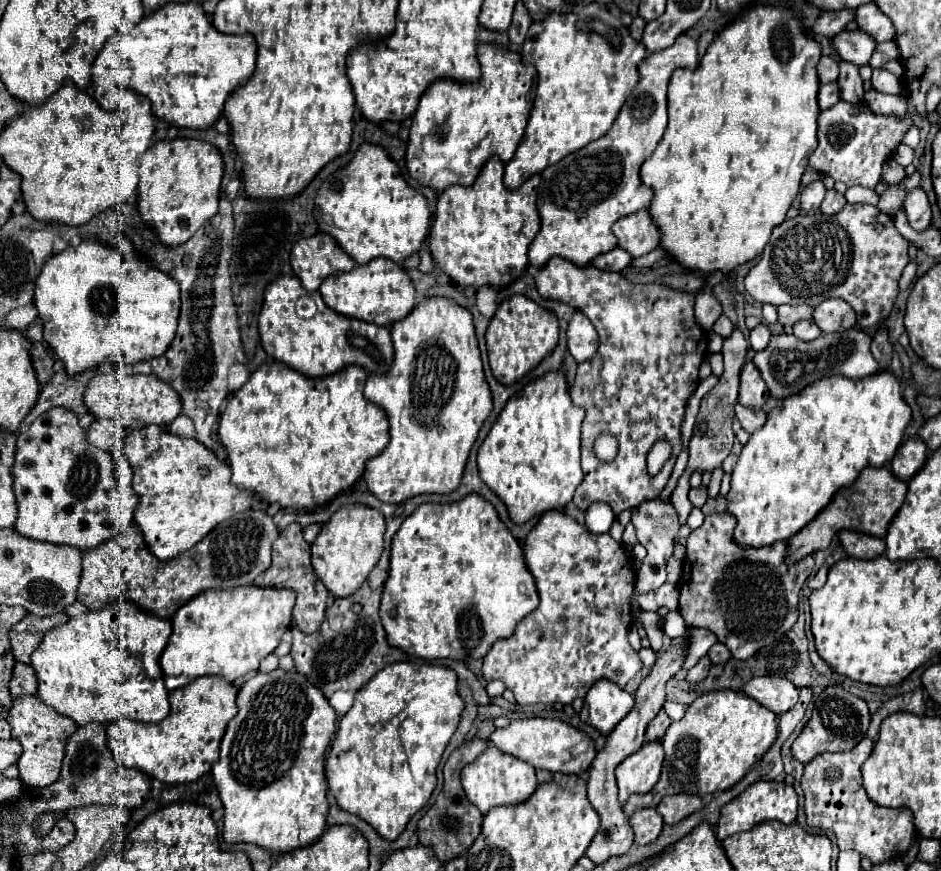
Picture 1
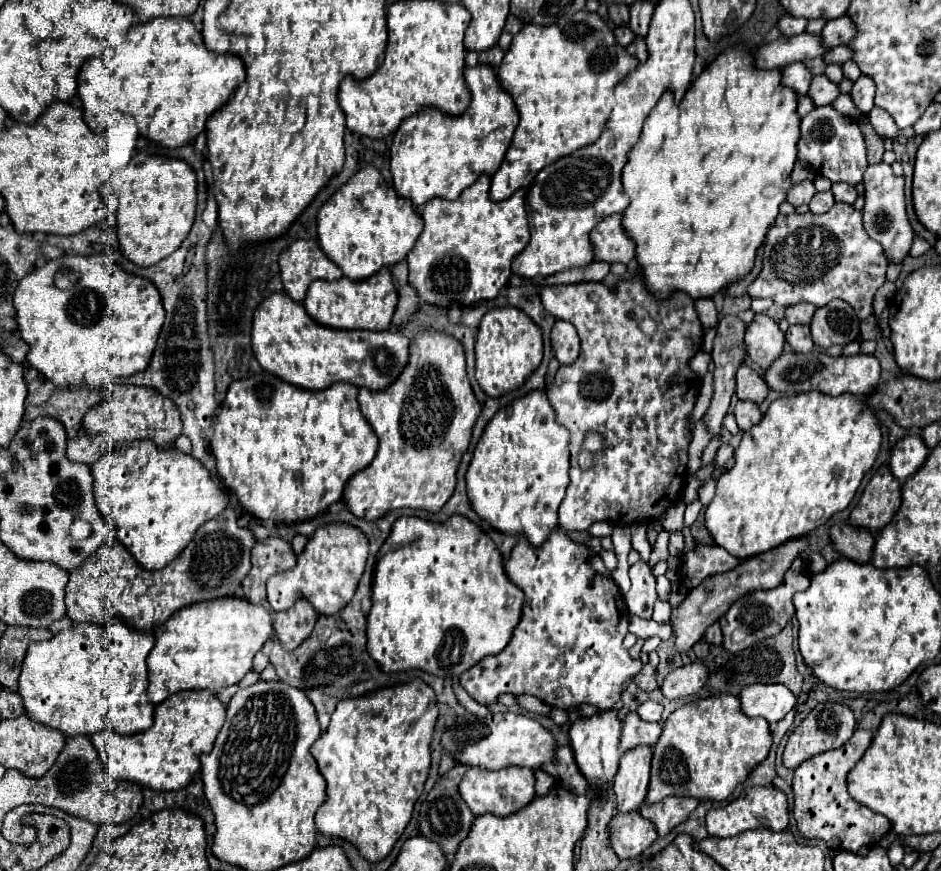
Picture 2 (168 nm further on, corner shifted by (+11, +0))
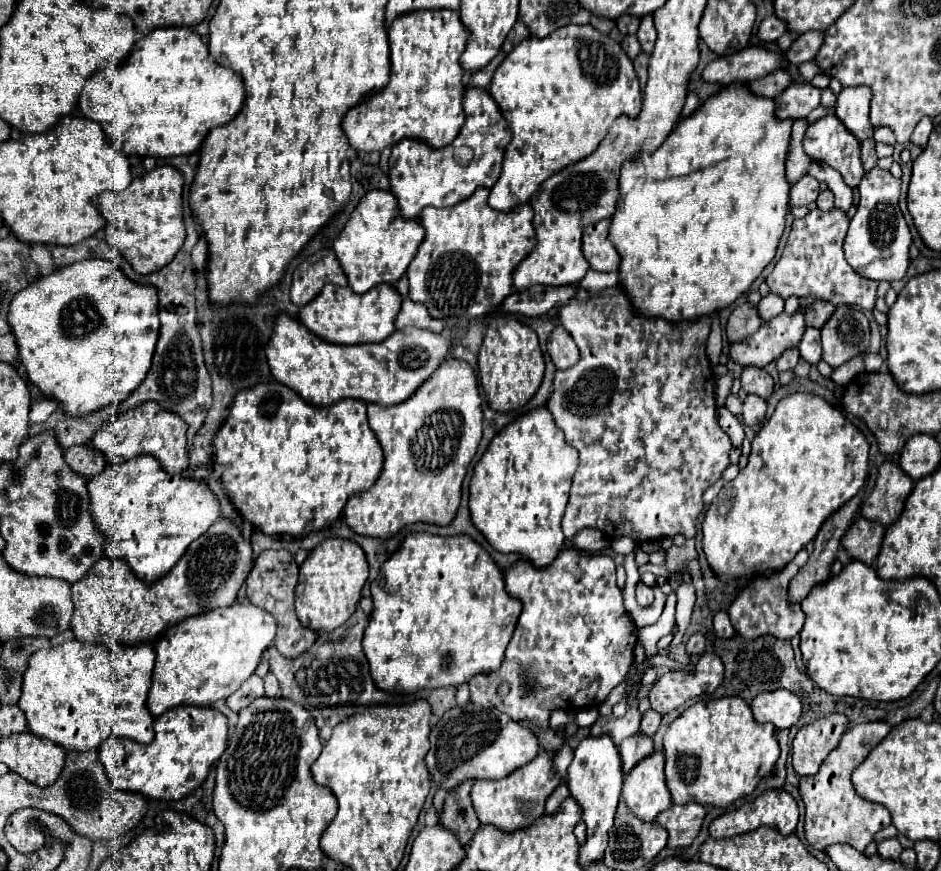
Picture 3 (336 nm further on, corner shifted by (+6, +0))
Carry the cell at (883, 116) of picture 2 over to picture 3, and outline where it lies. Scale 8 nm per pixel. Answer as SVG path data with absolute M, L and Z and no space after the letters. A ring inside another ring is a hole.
M877 126L877 128L873 130L873 138L875 138L875 142L895 144L895 134L893 134L893 130L887 128L887 126Z

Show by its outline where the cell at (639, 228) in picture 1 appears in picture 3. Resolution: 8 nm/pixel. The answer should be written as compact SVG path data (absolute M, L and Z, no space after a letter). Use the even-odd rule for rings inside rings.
M603 220L593 226L587 226L583 232L583 254L589 260L589 264L593 264L591 268L599 272L615 272L621 266L621 256L607 238L609 226L611 220Z

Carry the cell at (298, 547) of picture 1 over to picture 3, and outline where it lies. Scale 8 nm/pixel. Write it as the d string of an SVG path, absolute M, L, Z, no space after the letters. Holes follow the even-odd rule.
M263 550L253 564L253 570L247 578L247 598L253 606L263 608L267 612L271 612L277 620L277 636L275 636L275 648L279 650L279 654L283 654L285 658L297 658L299 654L307 652L315 640L317 640L317 632L303 626L295 614L295 606L293 606L293 598L295 598L295 586L297 586L297 576L299 576L299 568L295 564L295 558L289 550Z

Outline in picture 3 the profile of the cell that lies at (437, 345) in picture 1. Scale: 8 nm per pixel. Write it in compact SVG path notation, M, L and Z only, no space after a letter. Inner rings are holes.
M445 360L419 390L401 404L367 404L369 426L385 452L385 464L369 490L347 500L347 524L363 536L389 538L413 522L449 524L461 502L461 482L481 442L481 398L465 360Z

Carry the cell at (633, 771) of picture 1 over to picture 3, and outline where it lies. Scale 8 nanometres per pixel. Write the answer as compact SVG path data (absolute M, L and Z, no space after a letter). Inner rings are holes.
M653 752L635 764L623 782L623 800L629 810L643 822L653 822L659 812L671 804L663 774L665 754Z

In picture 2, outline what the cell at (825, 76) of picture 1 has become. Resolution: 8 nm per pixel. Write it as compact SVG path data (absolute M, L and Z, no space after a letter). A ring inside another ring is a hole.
M794 62L794 64L782 68L782 84L796 90L798 96L808 92L810 80L812 80L812 74L808 72L808 68L802 62Z

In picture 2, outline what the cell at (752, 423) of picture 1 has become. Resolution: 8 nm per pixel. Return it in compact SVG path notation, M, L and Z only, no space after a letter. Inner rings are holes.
M738 400L738 404L734 406L734 416L736 416L736 422L742 430L750 430L750 426L758 424L762 418L758 406L750 400Z

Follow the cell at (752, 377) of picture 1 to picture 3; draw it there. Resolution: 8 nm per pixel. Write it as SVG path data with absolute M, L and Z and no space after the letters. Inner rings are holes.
M755 366L743 368L743 372L741 372L741 390L767 400L773 394L773 378L763 368L755 368Z

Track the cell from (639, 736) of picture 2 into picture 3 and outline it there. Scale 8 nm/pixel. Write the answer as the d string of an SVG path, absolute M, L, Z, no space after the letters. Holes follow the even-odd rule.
M633 734L629 738L625 738L619 744L619 754L623 758L623 770L631 770L631 766L635 766L635 762L643 760L647 754L653 752L653 738L647 734Z

